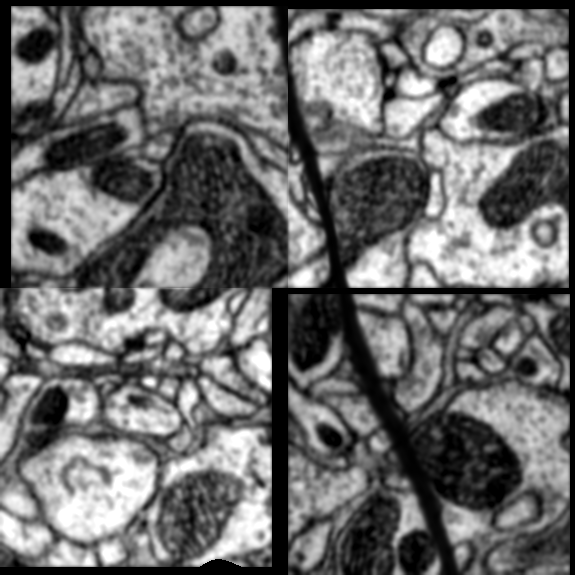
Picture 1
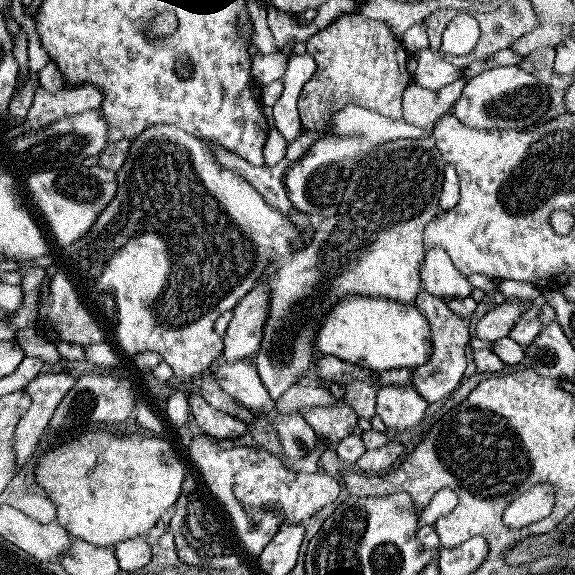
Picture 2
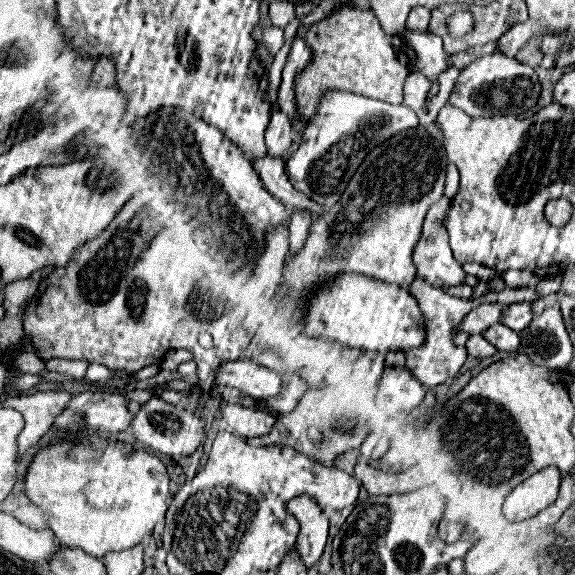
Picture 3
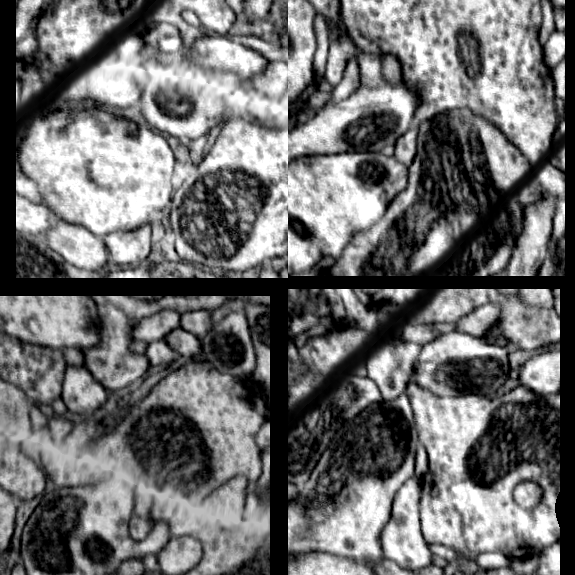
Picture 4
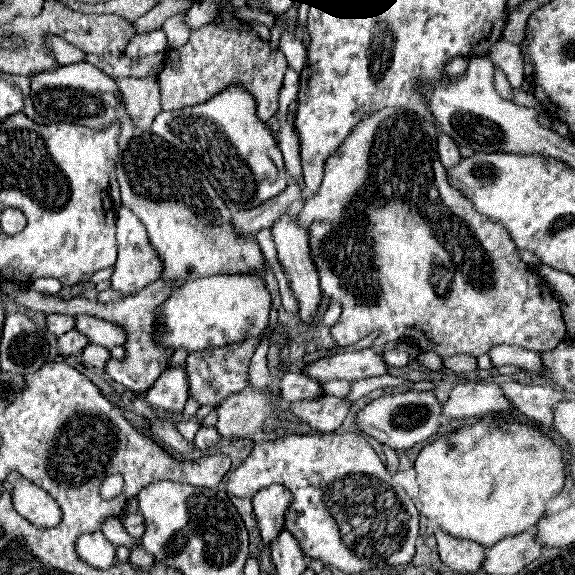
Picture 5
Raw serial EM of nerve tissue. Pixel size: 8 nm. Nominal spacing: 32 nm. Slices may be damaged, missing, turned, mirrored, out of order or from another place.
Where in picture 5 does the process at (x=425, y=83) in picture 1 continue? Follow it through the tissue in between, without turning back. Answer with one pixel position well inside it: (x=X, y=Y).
(x=151, y=42)

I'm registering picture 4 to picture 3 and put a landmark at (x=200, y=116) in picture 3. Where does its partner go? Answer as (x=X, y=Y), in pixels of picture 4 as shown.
(x=485, y=122)

